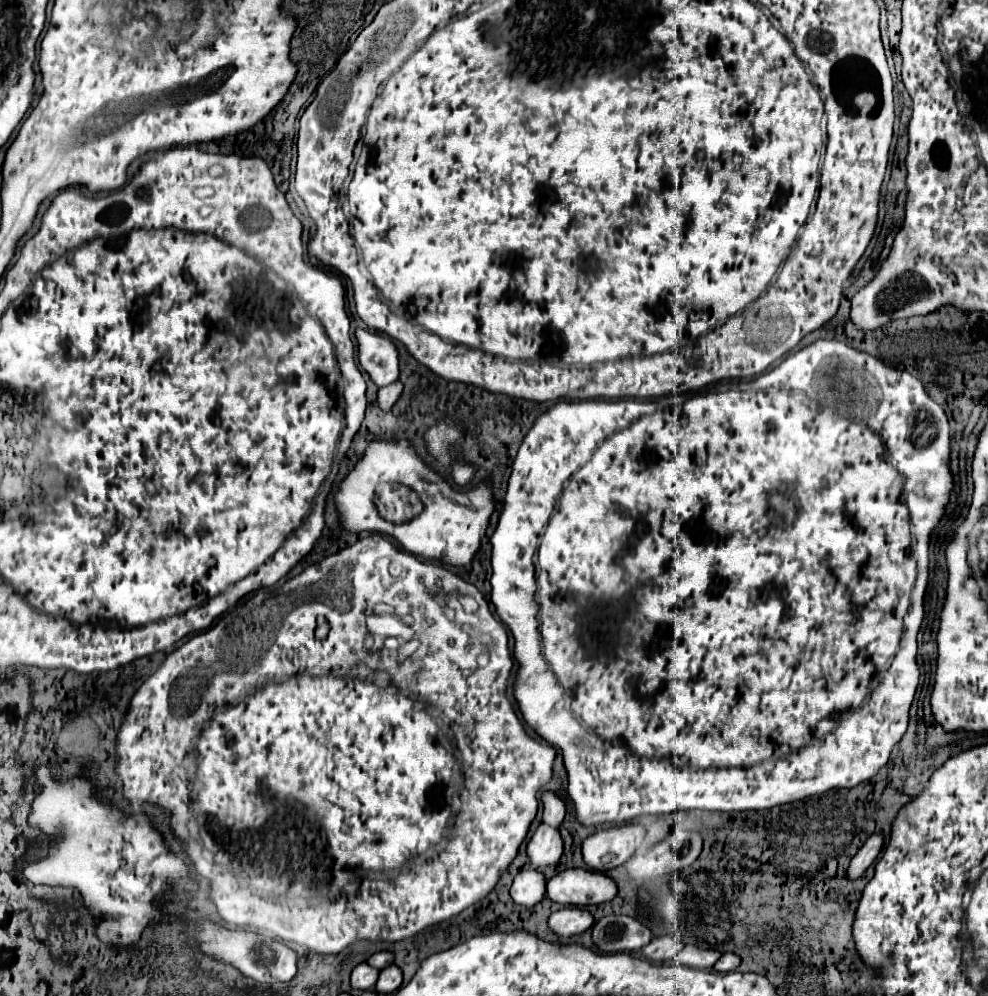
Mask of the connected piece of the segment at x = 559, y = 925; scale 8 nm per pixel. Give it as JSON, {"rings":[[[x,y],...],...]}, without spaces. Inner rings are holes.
{"rings":[[[562,908],[558,912],[554,912],[548,920],[550,928],[560,934],[560,936],[576,936],[582,934],[584,930],[588,930],[594,924],[592,914],[586,908]]]}

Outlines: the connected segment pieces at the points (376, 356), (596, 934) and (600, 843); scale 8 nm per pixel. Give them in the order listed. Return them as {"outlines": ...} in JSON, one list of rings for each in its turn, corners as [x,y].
{"outlines":[[[[356,328],[356,342],[358,362],[378,388],[398,380],[398,350],[388,336],[374,330]]],[[[606,916],[592,926],[592,940],[602,952],[634,952],[644,948],[652,934],[630,916]]],[[[622,824],[596,830],[582,842],[582,854],[592,870],[608,872],[622,866],[642,844],[646,828],[642,824]]]]}

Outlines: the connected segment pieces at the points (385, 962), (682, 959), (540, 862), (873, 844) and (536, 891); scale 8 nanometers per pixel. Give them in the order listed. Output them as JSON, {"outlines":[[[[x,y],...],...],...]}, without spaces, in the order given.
{"outlines":[[[[376,952],[376,954],[372,954],[372,956],[368,958],[368,964],[374,966],[374,968],[378,968],[378,970],[390,966],[392,962],[394,962],[394,954],[392,954],[392,952]]],[[[684,946],[680,950],[680,954],[676,956],[676,960],[680,964],[690,966],[690,968],[706,968],[706,970],[710,970],[720,956],[722,954],[718,950],[702,950],[702,948],[696,948],[696,946]]],[[[540,824],[534,832],[534,836],[530,838],[526,852],[528,852],[534,868],[544,868],[544,866],[556,864],[562,856],[562,838],[560,838],[558,828]]],[[[874,832],[862,846],[862,850],[858,850],[858,854],[852,858],[850,862],[850,878],[858,878],[878,856],[878,852],[884,846],[884,836],[882,832]]],[[[534,868],[520,870],[510,886],[510,896],[520,906],[536,906],[546,894],[546,878]]]]}

